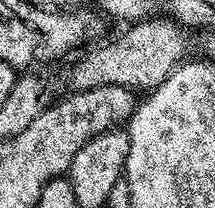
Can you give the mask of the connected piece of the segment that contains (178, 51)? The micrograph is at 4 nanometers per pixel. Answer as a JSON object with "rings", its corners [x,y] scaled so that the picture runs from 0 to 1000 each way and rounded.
{"rings":[[[721,82],[614,111],[516,202],[447,216],[340,317],[321,356],[335,438],[442,428],[451,413],[572,409],[623,433],[702,433],[753,399],[860,279],[870,159],[856,130],[777,82]]]}

